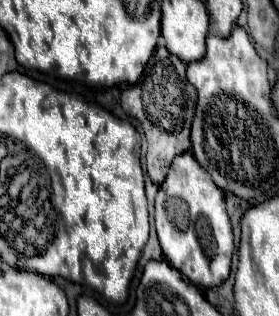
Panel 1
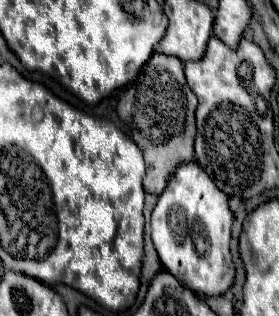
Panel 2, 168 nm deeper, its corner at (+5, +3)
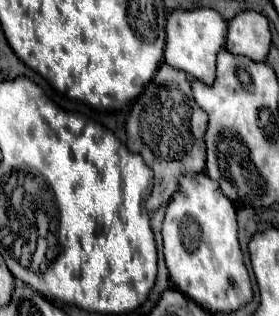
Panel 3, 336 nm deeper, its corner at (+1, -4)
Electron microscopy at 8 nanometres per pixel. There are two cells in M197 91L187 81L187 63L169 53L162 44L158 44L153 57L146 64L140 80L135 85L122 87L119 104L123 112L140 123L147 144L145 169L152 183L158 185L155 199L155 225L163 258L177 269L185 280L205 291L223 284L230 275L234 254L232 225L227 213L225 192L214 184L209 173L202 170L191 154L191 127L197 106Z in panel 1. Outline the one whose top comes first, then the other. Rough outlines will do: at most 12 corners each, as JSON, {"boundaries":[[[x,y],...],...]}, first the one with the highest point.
{"boundaries":[[[158,44],[123,112],[140,123],[160,186],[191,152],[197,91],[187,63]],[[194,154],[155,201],[163,258],[203,291],[235,251],[225,192]]]}

